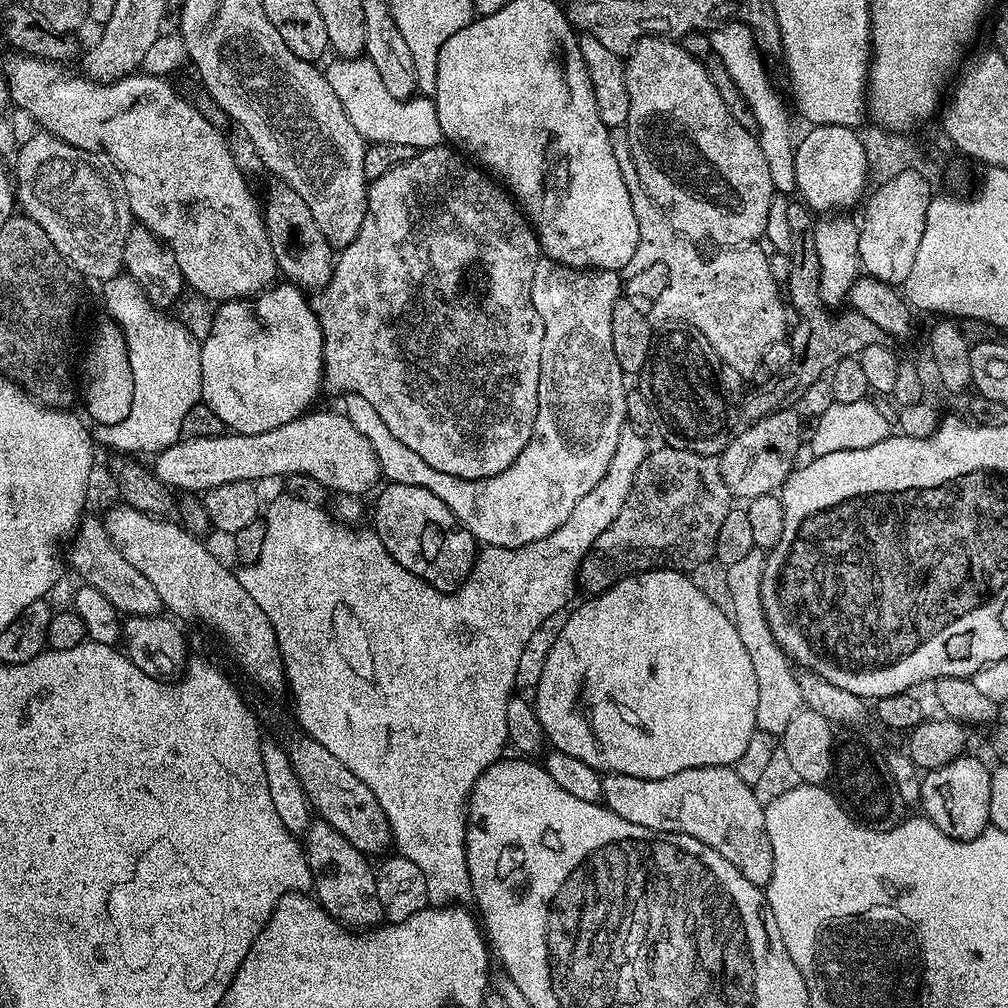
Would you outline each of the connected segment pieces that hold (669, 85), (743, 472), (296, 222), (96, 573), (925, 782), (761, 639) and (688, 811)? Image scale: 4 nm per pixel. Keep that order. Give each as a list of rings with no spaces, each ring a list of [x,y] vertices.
[[[643,36],[632,47],[632,51],[627,53],[624,73],[626,74],[626,94],[630,94],[630,114],[626,125],[630,138],[630,154],[634,154],[634,166],[638,170],[638,178],[646,194],[664,211],[664,217],[671,222],[672,229],[693,242],[713,240],[714,243],[720,244],[716,246],[743,246],[759,241],[767,230],[767,216],[771,212],[771,200],[774,195],[770,169],[757,137],[739,125],[731,116],[718,90],[710,82],[705,65],[690,54],[686,54],[684,47],[675,39],[663,36]]]
[[[783,408],[733,435],[732,441],[725,446],[718,459],[722,482],[726,482],[737,501],[747,502],[759,496],[771,496],[784,487],[789,474],[797,467],[796,455],[802,451],[798,438],[801,417],[799,411]]]
[[[272,182],[264,192],[264,200],[262,196],[262,211],[266,234],[270,238],[270,250],[276,259],[279,275],[297,288],[324,289],[332,277],[334,249],[328,243],[326,234],[318,230],[318,222],[314,222],[310,206],[306,206],[306,202],[302,202],[302,197],[296,190],[290,190],[290,186]]]
[[[85,519],[76,529],[70,547],[72,549],[69,552],[67,549],[66,552],[67,563],[68,560],[72,563],[72,568],[81,576],[81,581],[94,586],[94,590],[101,594],[106,594],[117,612],[125,617],[161,615],[164,603],[162,598],[158,598],[158,590],[154,590],[152,583],[139,570],[134,570],[134,566],[130,566],[122,554],[118,554],[114,542],[110,542],[110,534],[106,534],[103,519]]]
[[[971,754],[959,756],[946,766],[934,768],[923,773],[921,784],[920,808],[923,815],[942,834],[955,840],[973,840],[983,834],[990,821],[990,778],[991,771]]]
[[[752,548],[739,562],[725,567],[724,582],[730,596],[730,615],[736,624],[738,636],[746,647],[746,654],[753,663],[754,676],[757,679],[758,697],[755,710],[756,726],[775,736],[782,736],[789,725],[792,714],[802,705],[799,677],[789,668],[791,661],[778,646],[766,622],[765,611],[762,610],[761,578],[767,553],[762,548]]]
[[[704,766],[678,770],[678,774],[670,774],[670,778],[653,780],[626,774],[608,774],[603,777],[601,794],[604,807],[618,814],[618,818],[626,818],[626,822],[646,826],[655,832],[677,832],[698,838],[698,842],[718,850],[718,854],[722,854],[722,858],[726,858],[730,866],[738,866],[738,870],[742,870],[742,874],[750,878],[750,882],[766,886],[774,874],[774,850],[770,850],[770,838],[766,834],[764,805],[756,799],[753,785],[744,782],[736,773],[735,767]]]

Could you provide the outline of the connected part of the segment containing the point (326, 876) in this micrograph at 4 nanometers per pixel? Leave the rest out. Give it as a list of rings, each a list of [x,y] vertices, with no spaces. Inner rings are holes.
[[[323,822],[309,824],[302,847],[312,872],[311,891],[339,924],[349,930],[371,930],[384,920],[382,902],[378,902],[376,893],[376,874],[373,865],[368,865],[369,857]]]

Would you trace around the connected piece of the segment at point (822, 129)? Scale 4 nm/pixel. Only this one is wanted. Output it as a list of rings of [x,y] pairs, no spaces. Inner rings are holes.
[[[817,124],[807,130],[809,132],[795,145],[793,154],[795,191],[804,195],[803,203],[813,213],[832,214],[835,208],[850,207],[860,195],[865,195],[864,187],[870,181],[866,150],[859,131],[846,125],[826,124]]]

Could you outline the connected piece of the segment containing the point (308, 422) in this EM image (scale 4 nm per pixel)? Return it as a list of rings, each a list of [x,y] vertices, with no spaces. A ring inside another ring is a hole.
[[[310,410],[294,422],[262,434],[221,434],[181,439],[179,444],[170,446],[165,452],[155,453],[154,474],[163,484],[173,490],[181,488],[184,494],[203,494],[218,486],[226,486],[226,482],[261,482],[275,476],[306,474],[310,478],[318,478],[318,482],[333,493],[363,497],[363,492],[370,491],[372,487],[375,489],[376,480],[381,479],[374,446],[362,438],[362,433],[343,411],[316,411]]]

